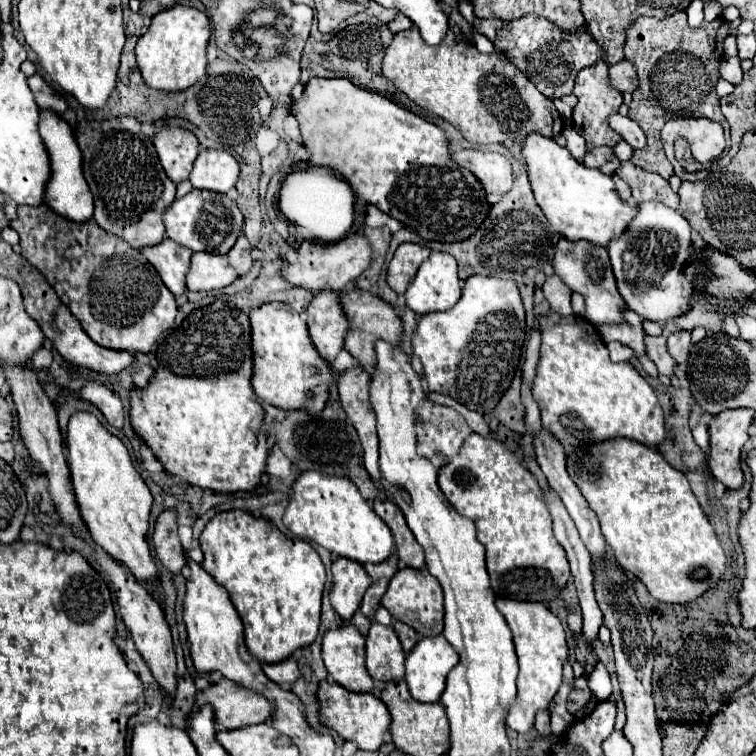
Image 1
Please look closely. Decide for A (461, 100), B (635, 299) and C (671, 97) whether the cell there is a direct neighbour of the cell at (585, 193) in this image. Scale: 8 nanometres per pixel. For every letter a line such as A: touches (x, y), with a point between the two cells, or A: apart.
A: touches (539, 131)
B: touches (626, 227)
C: apart

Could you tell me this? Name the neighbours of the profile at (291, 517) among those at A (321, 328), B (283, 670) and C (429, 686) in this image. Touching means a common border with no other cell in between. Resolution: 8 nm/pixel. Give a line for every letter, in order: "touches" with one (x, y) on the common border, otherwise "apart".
A: apart
B: apart
C: apart

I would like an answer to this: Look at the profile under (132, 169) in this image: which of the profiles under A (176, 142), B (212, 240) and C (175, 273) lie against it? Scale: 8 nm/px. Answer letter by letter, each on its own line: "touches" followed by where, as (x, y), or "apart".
A: touches (160, 163)
B: touches (162, 217)
C: touches (153, 244)

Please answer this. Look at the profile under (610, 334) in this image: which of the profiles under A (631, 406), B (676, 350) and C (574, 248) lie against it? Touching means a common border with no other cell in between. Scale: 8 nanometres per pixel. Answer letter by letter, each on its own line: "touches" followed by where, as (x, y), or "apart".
A: touches (600, 335)
B: apart
C: touches (613, 323)

